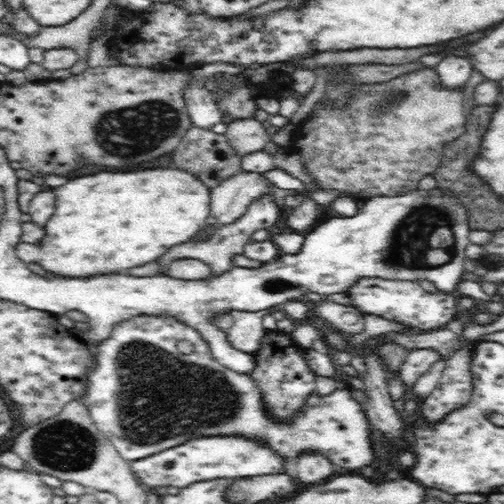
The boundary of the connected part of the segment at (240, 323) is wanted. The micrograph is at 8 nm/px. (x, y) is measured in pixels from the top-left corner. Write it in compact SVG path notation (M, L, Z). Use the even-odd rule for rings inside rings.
M233 311L234 324L227 330L228 340L234 348L248 353L256 353L264 344L264 336L268 331L262 322L264 316L273 312L243 312Z

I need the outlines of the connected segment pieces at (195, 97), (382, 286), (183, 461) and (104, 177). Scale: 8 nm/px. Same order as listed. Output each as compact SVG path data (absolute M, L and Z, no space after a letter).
M219 63L218 65L205 65L190 71L191 83L186 86L185 102L187 105L188 119L192 126L204 130L210 130L212 126L223 122L226 118L218 111L218 103L211 92L203 87L203 80L212 74L226 72L226 74L238 74L244 69Z
M362 280L348 290L356 308L362 314L374 314L381 318L394 319L421 332L440 329L452 322L452 314L456 314L456 302L458 296L451 293L437 292L435 294L426 292L418 282L408 280Z
M202 436L162 452L130 462L136 478L148 486L175 486L186 488L190 484L216 480L235 479L254 475L274 475L284 471L285 457L272 452L262 441L244 436Z
M167 165L144 172L100 172L94 176L80 176L54 188L54 193L55 209L44 223L44 235L37 242L20 242L15 253L24 264L39 264L46 272L58 277L116 274L158 260L170 246L195 236L210 207L210 188L196 177Z

